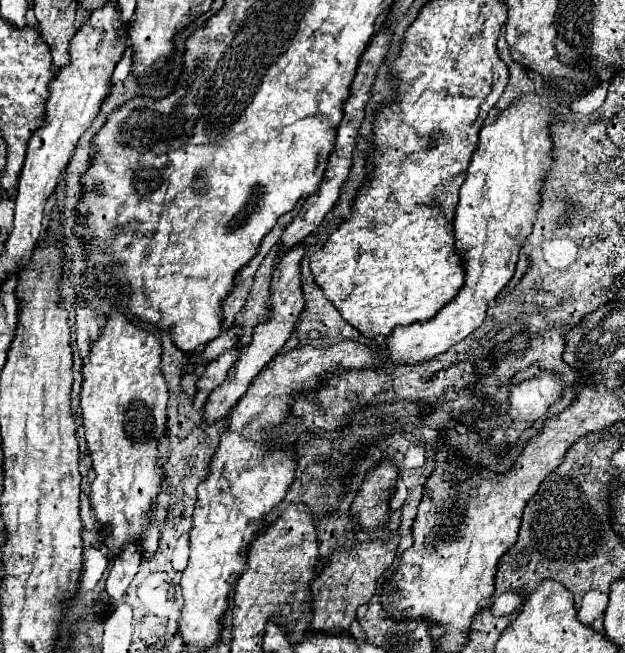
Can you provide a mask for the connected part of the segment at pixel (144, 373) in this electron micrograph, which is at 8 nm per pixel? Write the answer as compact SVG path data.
M113 311L81 369L83 427L97 475L89 499L97 523L103 531L109 529L109 535L103 535L103 545L113 555L131 543L139 545L145 557L155 555L167 519L171 495L167 479L159 475L157 445L167 431L169 395L159 365L159 339Z

